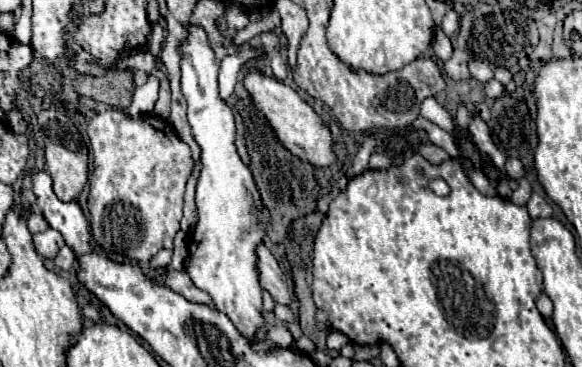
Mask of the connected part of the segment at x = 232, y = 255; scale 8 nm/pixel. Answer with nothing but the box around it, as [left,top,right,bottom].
[182,25,268,341]

